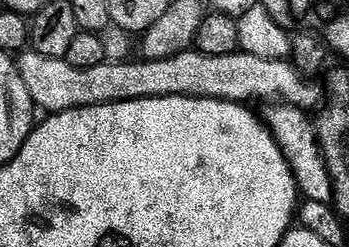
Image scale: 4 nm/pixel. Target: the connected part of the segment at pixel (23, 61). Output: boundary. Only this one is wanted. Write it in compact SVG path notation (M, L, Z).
M26 50L16 57L17 69L34 105L43 106L49 114L66 112L72 108L164 96L234 100L237 104L265 100L284 102L306 110L316 109L323 100L322 85L316 79L304 76L289 60L259 58L240 50L235 54L203 54L190 50L162 60L136 59L125 60L122 64L106 62L91 66L91 70L79 70L65 59L47 58L32 50Z

